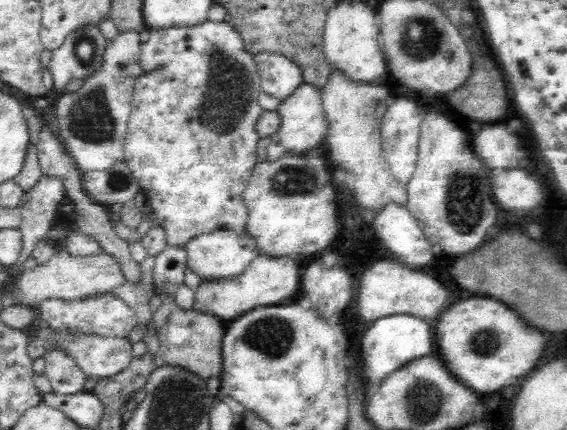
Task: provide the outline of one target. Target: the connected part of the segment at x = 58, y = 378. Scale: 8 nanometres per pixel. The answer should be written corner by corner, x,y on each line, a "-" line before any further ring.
45,350
44,359
44,374
50,379
55,394
73,395
85,390
84,383
88,377
66,351

